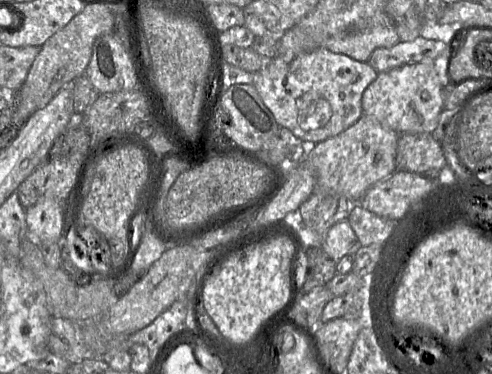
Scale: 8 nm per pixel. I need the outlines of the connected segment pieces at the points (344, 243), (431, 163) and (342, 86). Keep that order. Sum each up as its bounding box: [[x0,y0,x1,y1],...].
[[321,220,360,263],[396,133,446,177],[252,47,378,144]]

